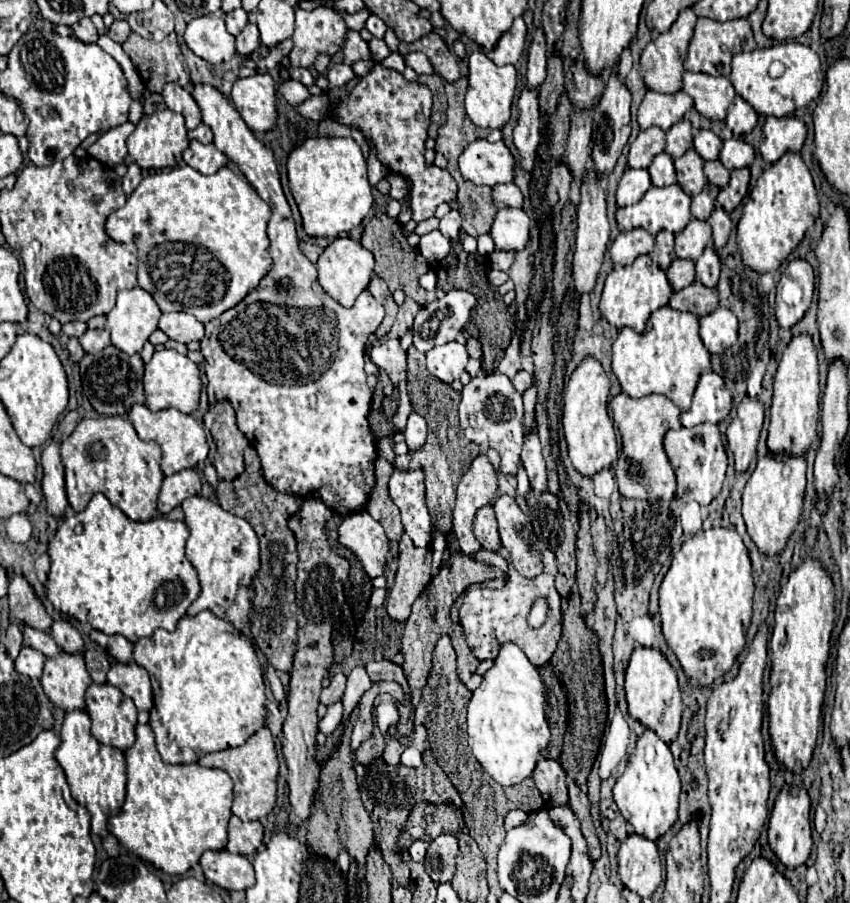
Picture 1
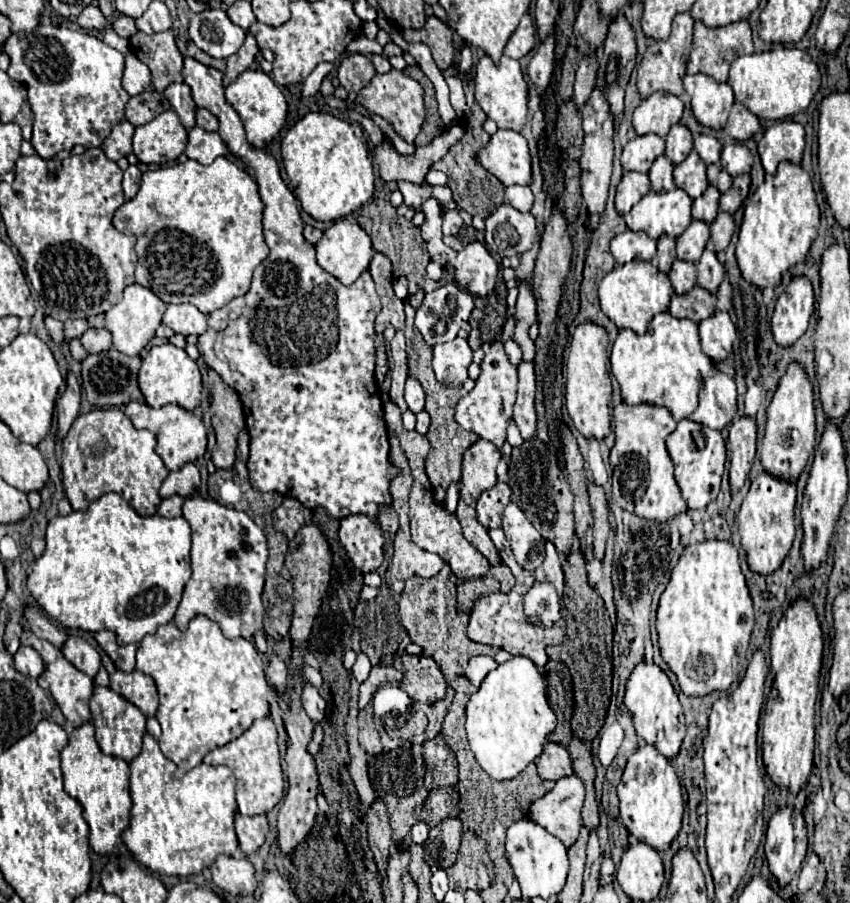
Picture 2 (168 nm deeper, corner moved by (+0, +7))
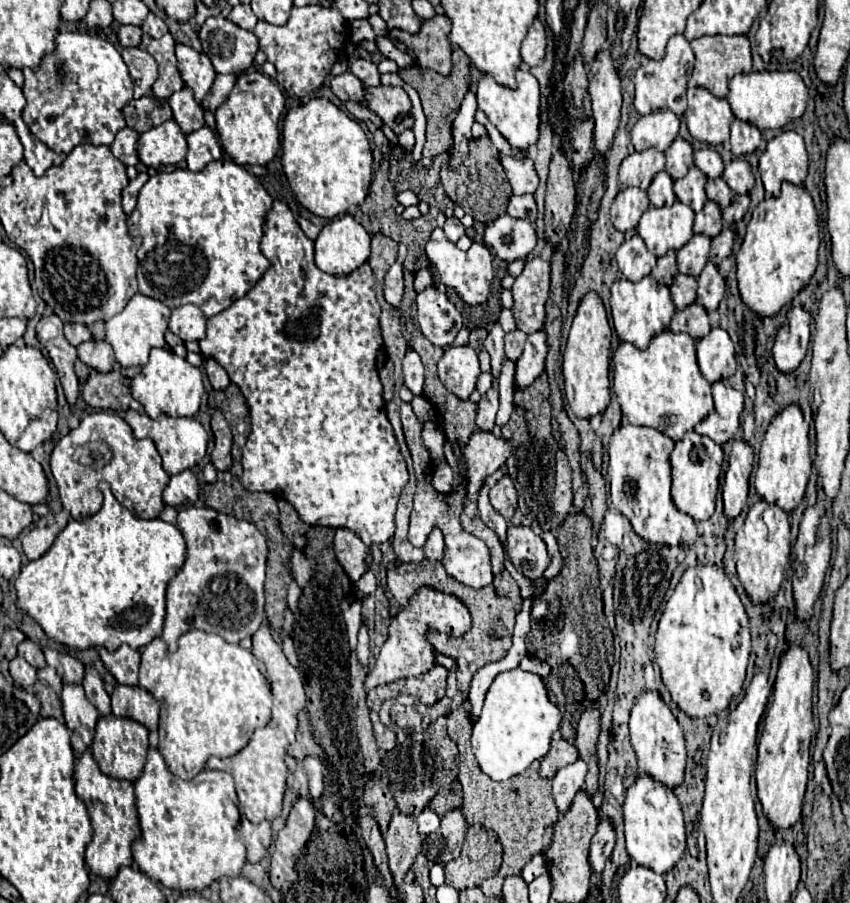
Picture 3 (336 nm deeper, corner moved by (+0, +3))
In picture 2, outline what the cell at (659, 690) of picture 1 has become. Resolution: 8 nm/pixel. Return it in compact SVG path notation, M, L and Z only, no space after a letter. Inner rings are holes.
M641 660L633 668L633 672L631 672L629 680L627 680L625 706L633 714L637 736L643 742L655 744L657 750L665 758L669 758L669 760L675 758L677 752L679 752L679 746L683 742L683 736L685 736L685 718L683 718L681 702L679 702L679 698L677 698L677 694L673 690L673 684L671 684L669 676L655 662Z

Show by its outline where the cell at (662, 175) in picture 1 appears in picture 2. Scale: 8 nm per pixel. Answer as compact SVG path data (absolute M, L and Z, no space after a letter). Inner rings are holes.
M659 156L649 170L649 178L651 178L651 188L653 190L673 190L675 182L673 182L671 160L665 158L665 156Z

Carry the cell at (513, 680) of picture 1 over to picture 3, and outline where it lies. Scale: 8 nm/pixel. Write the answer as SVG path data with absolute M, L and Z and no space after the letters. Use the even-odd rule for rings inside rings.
M513 668L501 672L491 684L479 720L473 724L473 752L481 770L493 780L509 780L543 756L493 756L493 750L549 750L551 736L561 724L559 708L547 698L543 680L537 674Z

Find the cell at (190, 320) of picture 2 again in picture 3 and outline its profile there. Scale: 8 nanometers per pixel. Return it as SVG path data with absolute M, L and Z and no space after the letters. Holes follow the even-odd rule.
M185 304L185 306L179 306L179 308L171 310L169 328L183 342L201 340L201 338L205 338L205 322L207 322L207 318L201 314L199 306Z

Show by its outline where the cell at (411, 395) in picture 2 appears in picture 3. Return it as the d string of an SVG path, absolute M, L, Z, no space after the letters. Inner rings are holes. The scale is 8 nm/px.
M407 348L403 358L403 374L405 374L405 386L415 394L423 394L423 364L419 354L413 348Z

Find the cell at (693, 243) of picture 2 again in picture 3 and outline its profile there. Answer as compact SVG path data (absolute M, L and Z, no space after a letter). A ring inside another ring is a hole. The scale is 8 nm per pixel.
M695 234L679 252L677 252L677 266L681 274L699 276L709 260L709 244L711 238L703 234Z

